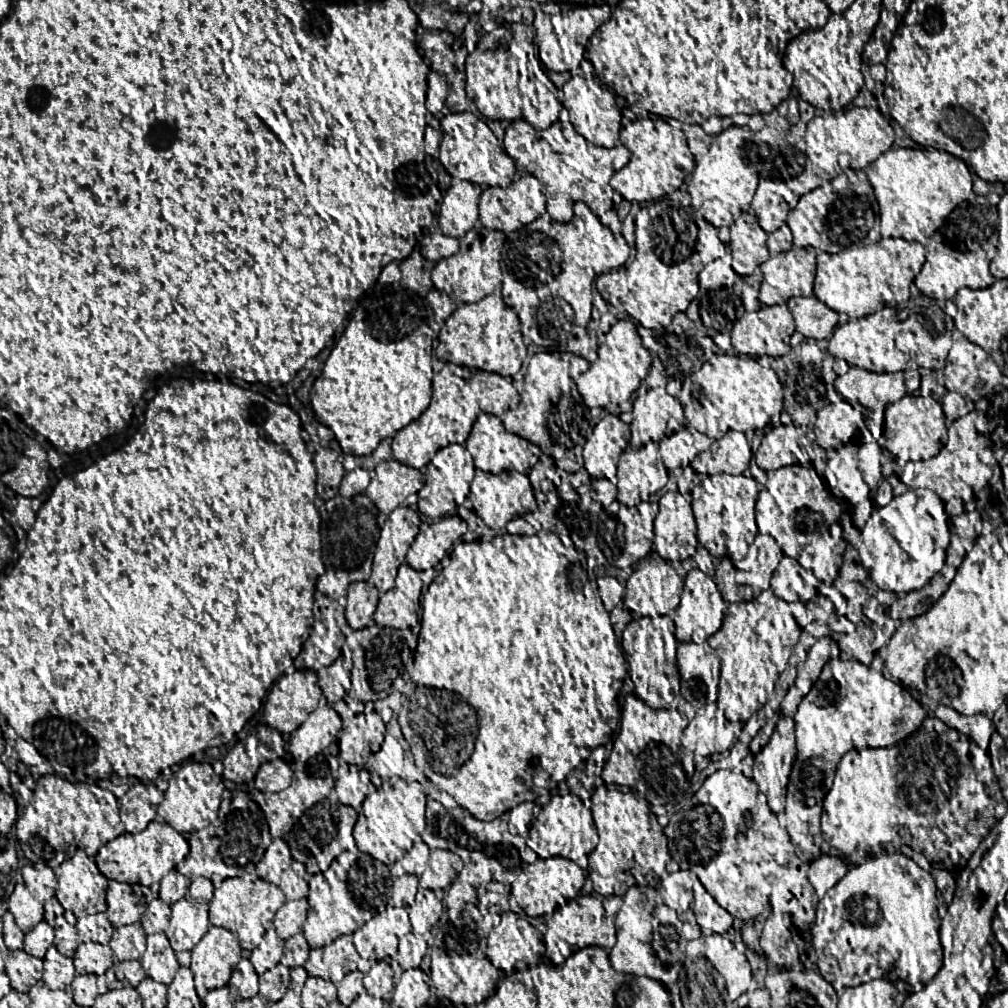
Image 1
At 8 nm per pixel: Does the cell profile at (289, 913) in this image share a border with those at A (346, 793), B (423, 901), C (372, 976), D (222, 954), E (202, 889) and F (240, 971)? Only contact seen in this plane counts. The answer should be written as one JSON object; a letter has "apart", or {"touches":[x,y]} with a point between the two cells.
{"A":"apart","B":"apart","C":"apart","D":"apart","E":"apart","F":"apart"}

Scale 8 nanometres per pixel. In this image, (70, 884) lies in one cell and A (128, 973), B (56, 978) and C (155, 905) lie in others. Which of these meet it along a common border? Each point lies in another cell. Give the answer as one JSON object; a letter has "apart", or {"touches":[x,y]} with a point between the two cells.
{"A":"apart","B":"apart","C":"apart"}

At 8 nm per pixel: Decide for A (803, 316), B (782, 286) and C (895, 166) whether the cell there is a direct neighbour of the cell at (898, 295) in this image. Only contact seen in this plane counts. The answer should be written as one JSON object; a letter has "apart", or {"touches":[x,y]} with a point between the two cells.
{"A":{"touches":[824,303]},"B":{"touches":[814,271]},"C":{"touches":[904,240]}}

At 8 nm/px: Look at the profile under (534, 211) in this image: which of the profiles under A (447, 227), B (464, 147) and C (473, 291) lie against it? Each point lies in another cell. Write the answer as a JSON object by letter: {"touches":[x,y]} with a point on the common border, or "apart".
{"A":{"touches":[477,205]},"B":{"touches":[502,186]},"C":{"touches":[491,229]}}

